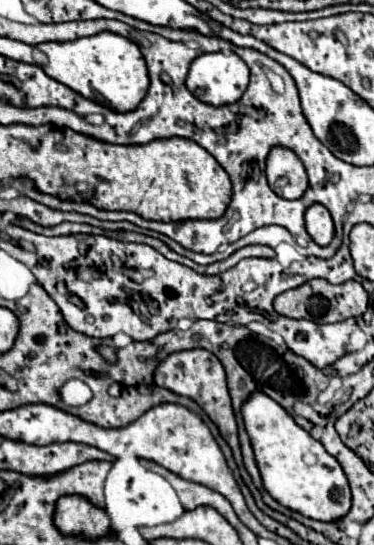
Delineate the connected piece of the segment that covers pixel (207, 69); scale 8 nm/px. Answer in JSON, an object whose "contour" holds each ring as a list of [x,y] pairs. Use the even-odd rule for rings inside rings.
{"contour":[[[205,52],[191,62],[191,68],[189,68],[189,74],[187,74],[189,92],[193,96],[197,96],[201,102],[207,102],[207,104],[213,104],[213,106],[237,102],[243,96],[247,84],[249,84],[249,68],[235,52],[229,52],[229,54],[225,54],[225,52]]]}

